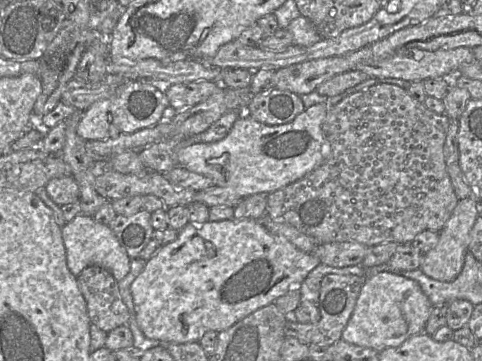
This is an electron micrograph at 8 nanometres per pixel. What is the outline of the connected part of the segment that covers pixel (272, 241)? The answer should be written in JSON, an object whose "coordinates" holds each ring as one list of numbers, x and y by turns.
{"coordinates":[[232,218,230,220,207,221,203,224,189,222,178,233,178,236,174,241,163,245,154,256,146,261,144,269,132,282,130,291,135,308,136,322,139,329,147,338,158,340,162,345,170,343,184,344,199,342,206,332,221,332,226,330,257,309,272,304,275,299,287,293,291,288,299,287,299,284,307,277,310,271,320,263,318,257,313,253,303,252,285,238,270,233,260,223,259,219,236,220]]}

